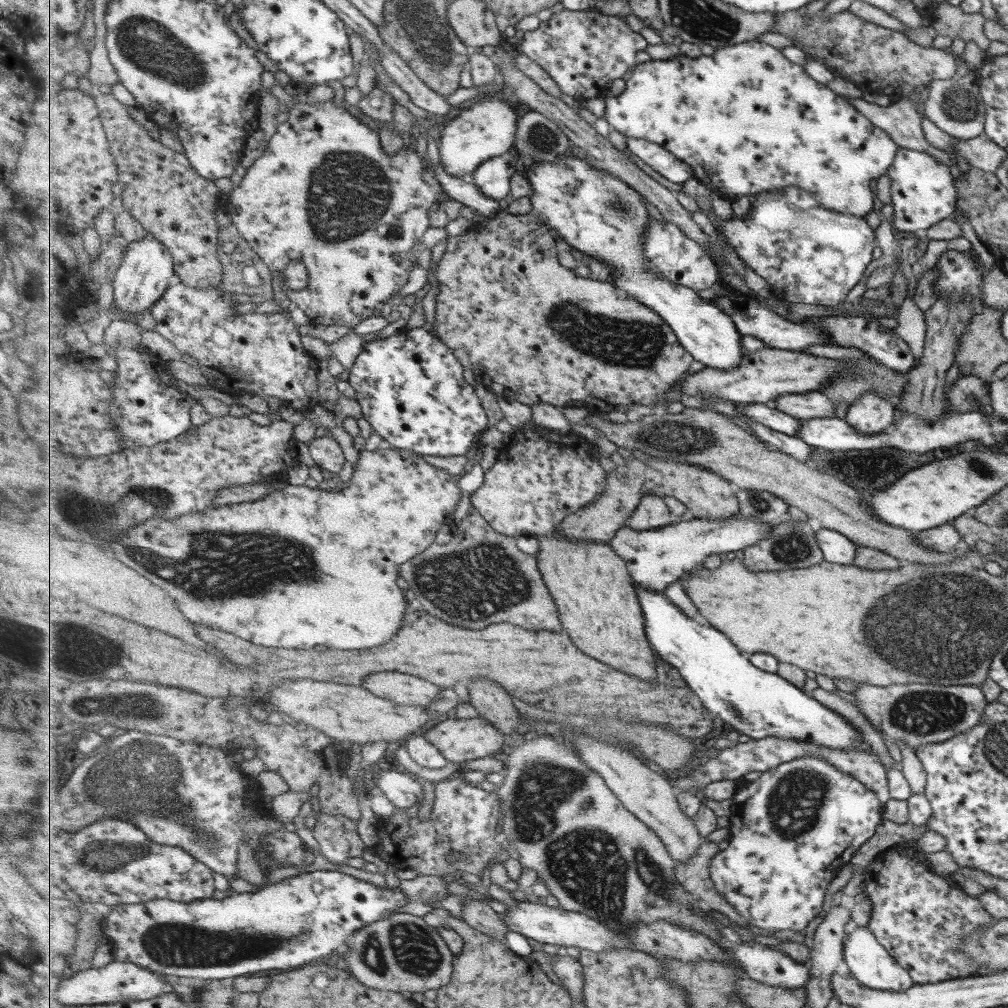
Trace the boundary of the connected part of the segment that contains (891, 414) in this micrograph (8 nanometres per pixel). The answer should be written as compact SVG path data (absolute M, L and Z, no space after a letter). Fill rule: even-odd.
M867 392L848 407L844 419L850 421L858 432L880 434L895 421L897 406L891 398Z

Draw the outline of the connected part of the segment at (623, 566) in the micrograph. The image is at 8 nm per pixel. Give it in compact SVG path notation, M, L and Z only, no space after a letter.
M558 531L550 536L538 536L538 539L541 571L559 604L566 631L579 648L622 672L632 672L632 676L656 684L656 652L650 646L642 600L624 557L611 544L568 539Z

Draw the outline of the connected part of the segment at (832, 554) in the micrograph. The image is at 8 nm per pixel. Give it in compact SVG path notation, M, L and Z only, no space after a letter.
M822 528L816 532L823 559L828 563L853 565L856 557L856 544L840 532Z

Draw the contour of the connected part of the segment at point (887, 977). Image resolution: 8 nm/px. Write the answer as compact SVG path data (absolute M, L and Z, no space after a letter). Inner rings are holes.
M857 927L853 932L846 934L843 944L843 960L848 964L850 972L868 988L877 991L905 991L914 985L907 970L898 964L895 958L876 940L870 928Z

